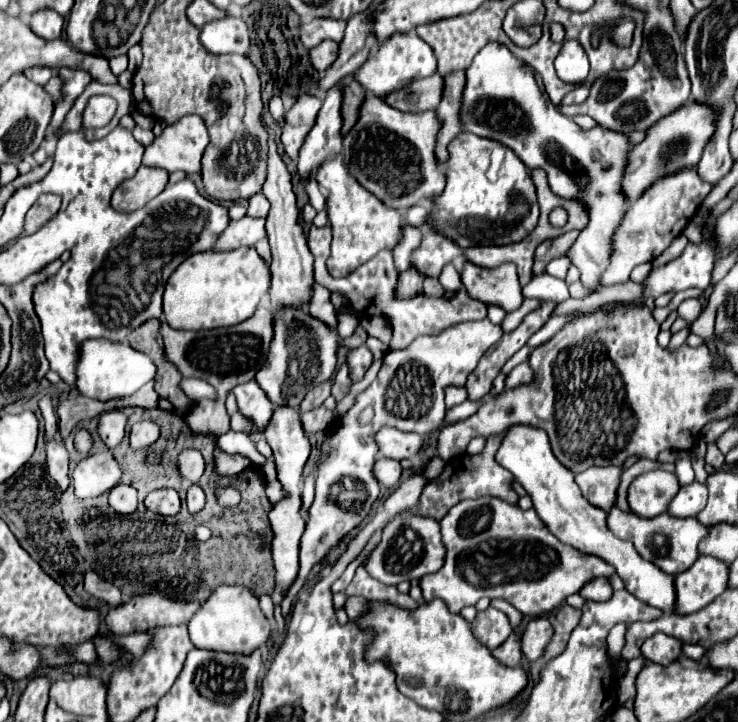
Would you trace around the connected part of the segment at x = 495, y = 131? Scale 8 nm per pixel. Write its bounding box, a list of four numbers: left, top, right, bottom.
[460,44,632,290]

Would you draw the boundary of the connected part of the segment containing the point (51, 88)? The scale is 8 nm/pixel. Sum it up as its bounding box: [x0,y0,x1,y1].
[44,70,64,102]

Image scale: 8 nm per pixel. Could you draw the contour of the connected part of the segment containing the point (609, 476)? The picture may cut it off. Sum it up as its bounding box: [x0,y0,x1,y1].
[576,466,620,510]

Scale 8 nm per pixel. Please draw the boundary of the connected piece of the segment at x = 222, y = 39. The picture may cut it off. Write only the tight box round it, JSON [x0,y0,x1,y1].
[200,16,250,56]

